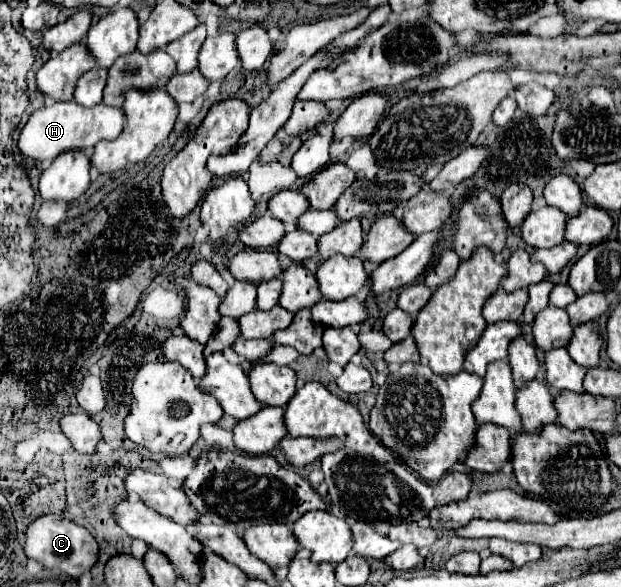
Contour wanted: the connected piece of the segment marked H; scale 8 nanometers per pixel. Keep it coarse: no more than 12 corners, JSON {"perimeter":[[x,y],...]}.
{"perimeter":[[57,101],[19,135],[25,159],[53,161],[113,141],[125,115]]}

